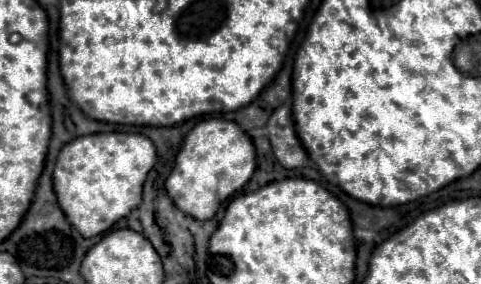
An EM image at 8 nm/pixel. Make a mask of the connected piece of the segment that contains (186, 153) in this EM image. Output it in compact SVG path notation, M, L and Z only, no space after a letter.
M225 119L199 121L177 155L177 163L169 179L165 181L167 193L173 203L195 219L211 219L221 203L239 191L255 171L255 147L249 135L235 123Z

